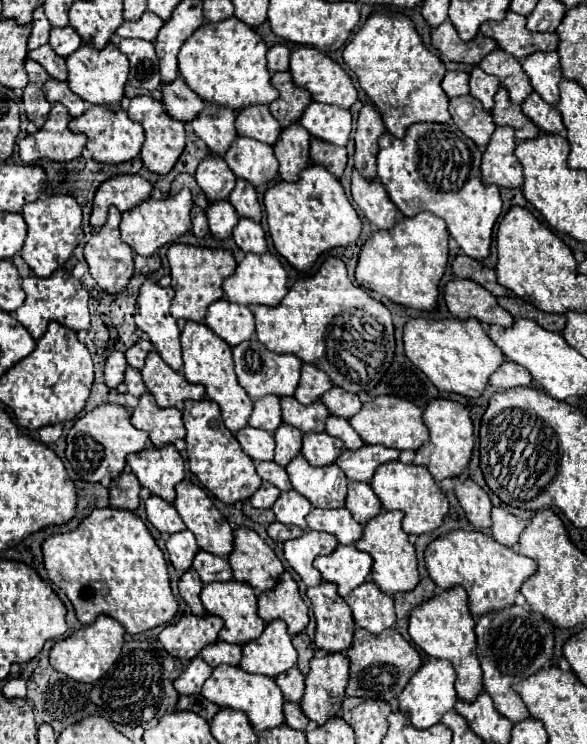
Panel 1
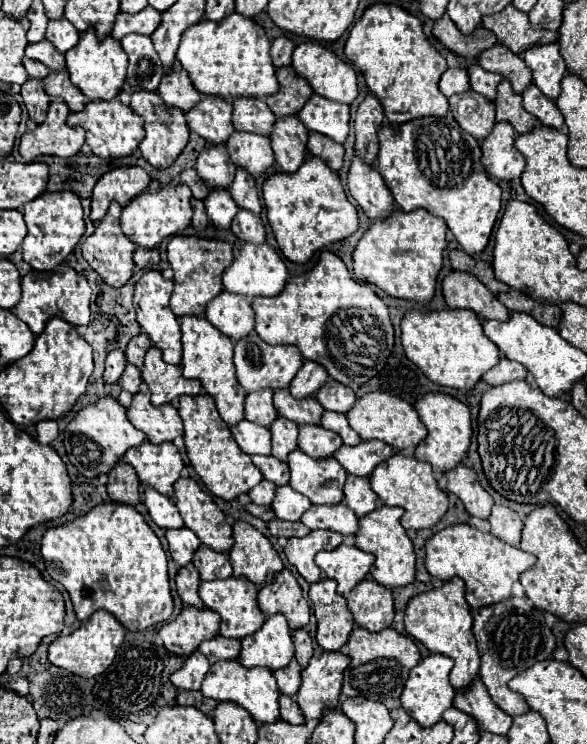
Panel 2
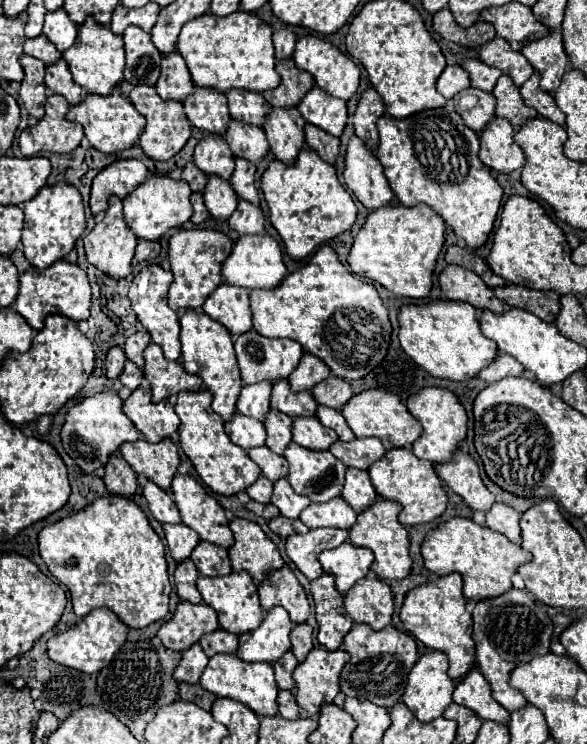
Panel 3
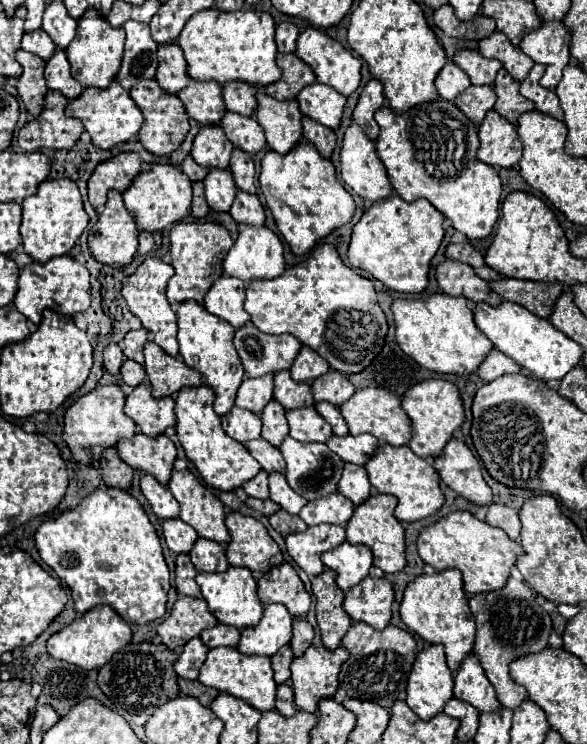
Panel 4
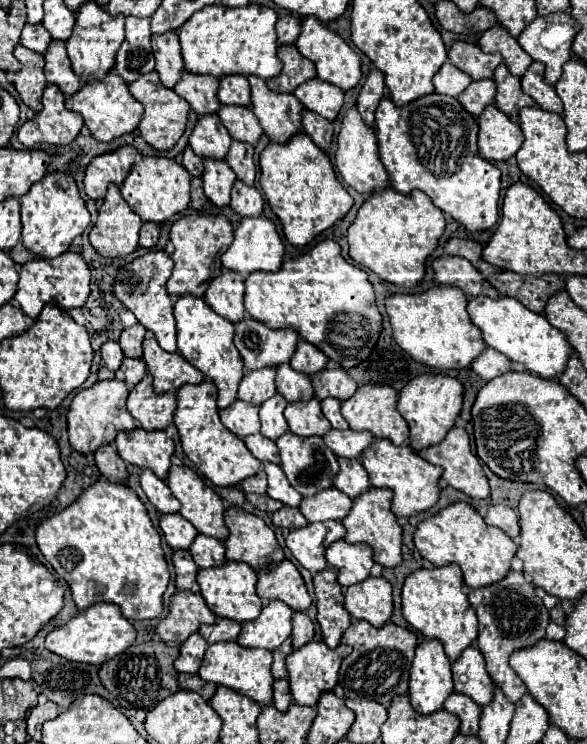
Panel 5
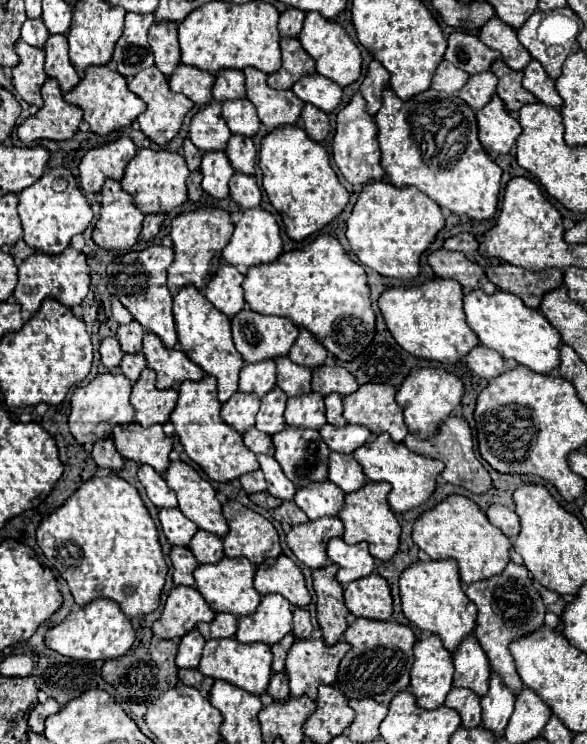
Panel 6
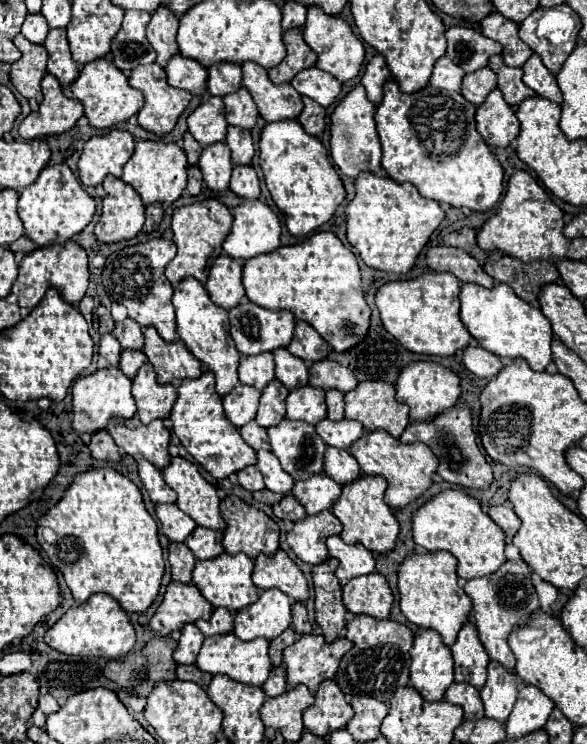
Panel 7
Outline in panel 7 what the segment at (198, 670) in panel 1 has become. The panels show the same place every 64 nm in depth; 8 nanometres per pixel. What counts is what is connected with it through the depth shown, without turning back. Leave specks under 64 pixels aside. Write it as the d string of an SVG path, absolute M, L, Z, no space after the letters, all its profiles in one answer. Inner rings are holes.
M194 624L184 626L180 640L178 640L178 648L174 652L174 660L178 664L194 664L202 642L204 642L204 636L200 634L200 630Z

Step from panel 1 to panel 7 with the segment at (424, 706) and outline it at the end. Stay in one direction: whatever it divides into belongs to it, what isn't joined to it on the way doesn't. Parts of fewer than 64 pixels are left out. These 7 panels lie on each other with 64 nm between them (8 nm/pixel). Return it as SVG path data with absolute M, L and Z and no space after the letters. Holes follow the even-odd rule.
M424 630L414 638L410 684L426 702L440 702L454 682L454 660L436 630Z

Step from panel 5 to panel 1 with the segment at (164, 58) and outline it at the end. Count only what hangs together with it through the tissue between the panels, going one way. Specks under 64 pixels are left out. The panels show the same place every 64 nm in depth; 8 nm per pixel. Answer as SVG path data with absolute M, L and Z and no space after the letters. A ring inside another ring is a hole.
M178 76L172 84L162 88L162 96L164 96L164 106L168 110L168 114L174 120L180 120L184 124L190 124L194 120L194 116L198 116L206 102L200 100L186 84L184 80Z

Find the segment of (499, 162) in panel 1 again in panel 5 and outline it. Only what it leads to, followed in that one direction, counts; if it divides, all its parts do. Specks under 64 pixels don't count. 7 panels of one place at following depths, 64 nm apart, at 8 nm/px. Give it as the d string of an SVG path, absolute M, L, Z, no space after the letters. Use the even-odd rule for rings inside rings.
M492 104L480 116L478 152L488 162L506 162L522 146L522 130Z

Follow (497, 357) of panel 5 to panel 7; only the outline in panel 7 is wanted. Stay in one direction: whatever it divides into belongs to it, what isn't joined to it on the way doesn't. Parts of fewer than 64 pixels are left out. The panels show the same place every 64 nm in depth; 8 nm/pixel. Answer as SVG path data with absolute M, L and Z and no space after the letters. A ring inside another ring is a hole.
M470 344L470 346L464 350L462 360L464 360L466 368L468 368L472 374L480 376L480 378L492 378L492 376L496 376L496 372L500 372L500 368L502 368L500 358L498 358L496 354L492 354L492 352L488 352L488 350L480 348L478 344L474 344L474 346Z

